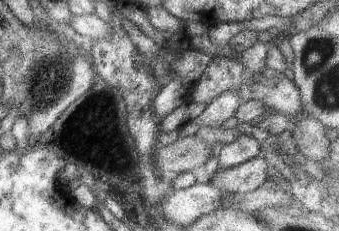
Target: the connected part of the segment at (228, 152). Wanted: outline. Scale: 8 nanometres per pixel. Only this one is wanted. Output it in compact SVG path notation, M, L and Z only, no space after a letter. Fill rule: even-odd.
M242 133L230 143L222 145L219 154L219 168L225 169L231 166L238 166L254 157L260 157L260 144L256 137Z

